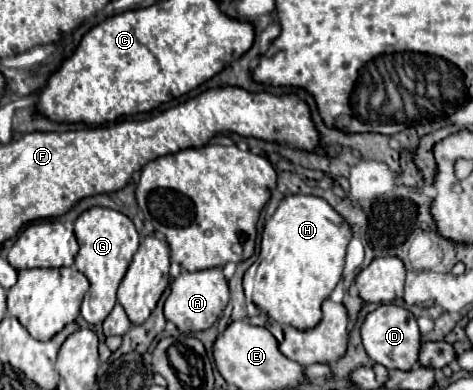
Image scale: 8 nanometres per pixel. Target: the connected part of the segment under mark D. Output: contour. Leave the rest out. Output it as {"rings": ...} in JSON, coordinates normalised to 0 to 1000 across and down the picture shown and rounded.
{"rings":[[[803,782],[786,803],[778,803],[770,833],[765,833],[765,879],[778,905],[778,915],[791,931],[812,936],[816,946],[871,946],[884,926],[884,900],[892,885],[892,864],[879,833],[879,813],[841,782]]]}

